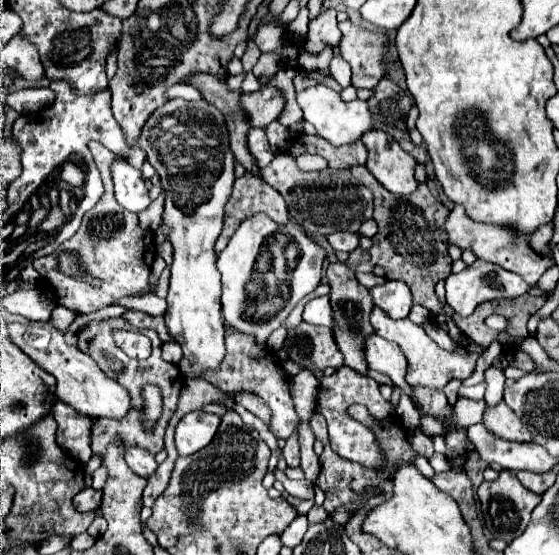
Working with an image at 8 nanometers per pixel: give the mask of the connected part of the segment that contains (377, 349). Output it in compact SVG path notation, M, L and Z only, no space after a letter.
M370 334L364 342L364 360L370 370L378 370L390 376L390 380L400 386L406 395L412 400L409 384L404 380L406 374L406 358L402 350L376 334Z

